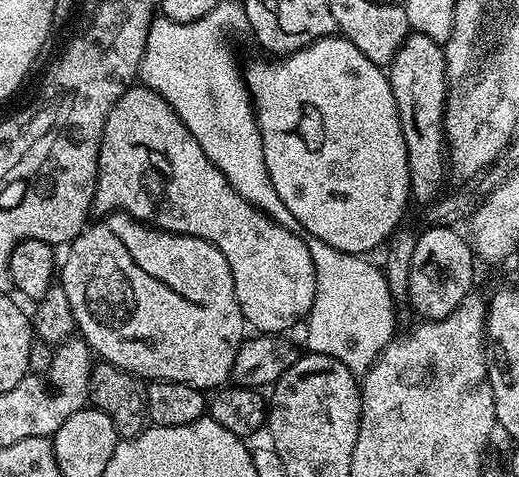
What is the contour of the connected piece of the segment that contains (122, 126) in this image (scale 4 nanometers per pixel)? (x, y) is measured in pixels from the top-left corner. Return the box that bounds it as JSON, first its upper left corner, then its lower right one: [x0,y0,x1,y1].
[92,84,316,335]

